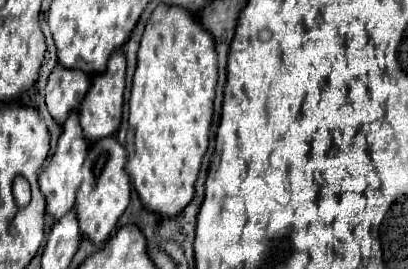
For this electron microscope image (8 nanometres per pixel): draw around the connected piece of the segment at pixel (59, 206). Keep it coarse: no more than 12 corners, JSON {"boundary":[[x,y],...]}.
{"boundary":[[77,113],[63,125],[57,151],[39,175],[47,215],[75,207],[87,141]]}

